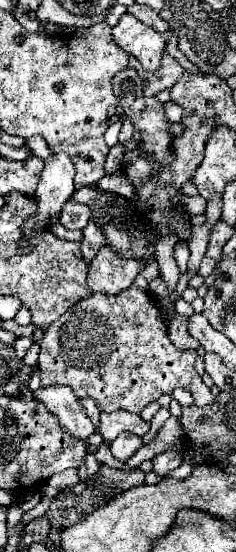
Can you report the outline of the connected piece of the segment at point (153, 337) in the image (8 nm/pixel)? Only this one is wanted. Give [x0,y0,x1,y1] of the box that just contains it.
[40,286,214,414]

